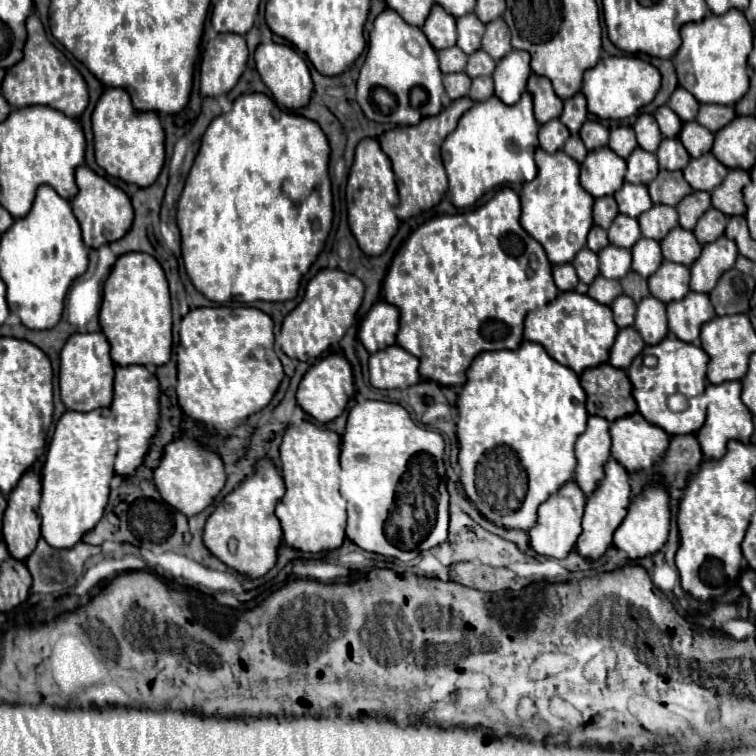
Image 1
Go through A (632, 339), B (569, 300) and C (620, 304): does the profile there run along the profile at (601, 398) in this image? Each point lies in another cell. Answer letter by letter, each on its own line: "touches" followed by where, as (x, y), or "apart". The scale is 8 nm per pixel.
A: touches (617, 367)
B: touches (593, 366)
C: apart

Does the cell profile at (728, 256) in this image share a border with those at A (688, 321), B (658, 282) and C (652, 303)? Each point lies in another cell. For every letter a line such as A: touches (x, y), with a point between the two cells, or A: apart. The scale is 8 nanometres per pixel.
A: touches (699, 291)
B: touches (690, 278)
C: apart

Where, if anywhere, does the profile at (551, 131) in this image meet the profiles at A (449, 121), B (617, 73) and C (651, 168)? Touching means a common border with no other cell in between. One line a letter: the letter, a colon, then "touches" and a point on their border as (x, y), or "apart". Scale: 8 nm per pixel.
A: apart
B: apart
C: apart

